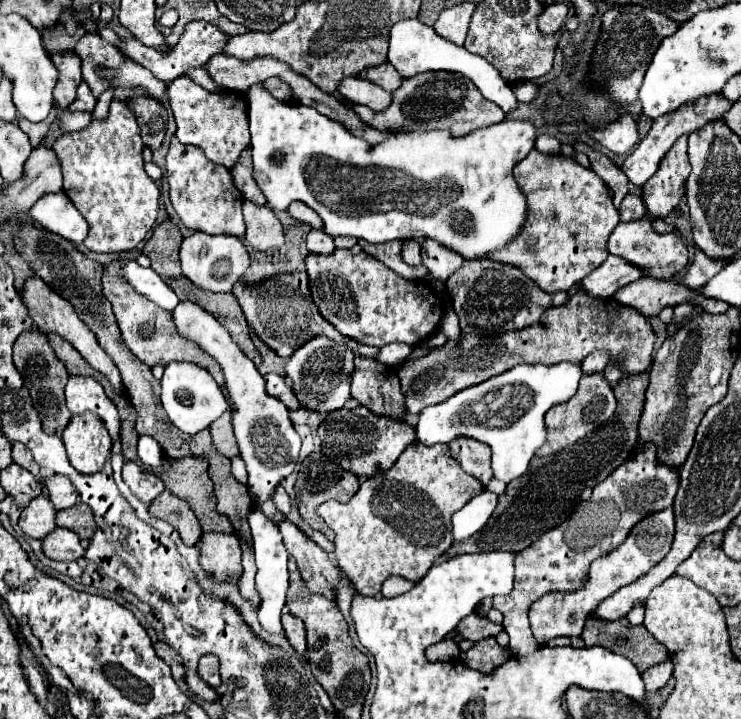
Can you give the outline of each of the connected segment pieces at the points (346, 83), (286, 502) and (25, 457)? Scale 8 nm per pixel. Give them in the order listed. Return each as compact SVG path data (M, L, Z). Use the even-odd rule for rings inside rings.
M359 77L345 78L339 85L339 93L353 103L371 107L373 111L383 111L391 103L391 93L387 93L379 85Z
M278 485L271 497L277 510L279 510L284 516L287 516L291 511L291 499L285 489Z
M13 443L13 461L21 467L25 467L27 471L31 471L37 479L39 479L39 465L33 461L31 451L23 445L23 443Z

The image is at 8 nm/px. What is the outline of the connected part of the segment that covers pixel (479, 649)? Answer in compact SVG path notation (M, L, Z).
M485 637L477 641L469 651L461 653L461 661L481 673L493 673L507 659L509 657L505 655L505 649L495 641L495 637Z

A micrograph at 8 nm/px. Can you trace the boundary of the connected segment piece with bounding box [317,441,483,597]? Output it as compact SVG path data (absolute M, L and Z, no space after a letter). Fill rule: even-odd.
M411 443L395 465L371 479L363 481L359 491L353 495L349 503L327 501L317 507L317 515L335 531L335 557L337 567L355 583L361 595L375 597L381 591L381 583L391 575L401 575L413 583L419 583L425 573L441 559L443 553L449 551L453 545L451 539L451 515L467 503L473 491L481 491L483 485L473 477L467 475L455 459L451 459L445 445L431 445L425 447L423 443Z

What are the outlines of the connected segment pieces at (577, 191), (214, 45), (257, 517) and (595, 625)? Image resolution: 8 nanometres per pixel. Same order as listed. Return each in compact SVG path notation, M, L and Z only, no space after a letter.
M537 149L515 165L515 179L531 207L529 223L515 243L493 251L489 257L523 267L547 293L569 291L609 257L607 241L619 223L611 191L593 169L581 167L571 157L545 155Z
M191 21L191 23L187 23L183 37L181 37L179 43L169 51L169 55L163 55L163 53L159 53L157 49L151 49L151 47L145 47L145 45L143 45L139 39L135 39L135 37L121 37L119 49L121 49L127 57L131 57L133 61L137 61L137 63L141 63L143 67L147 67L151 73L155 73L155 77L171 83L173 79L181 77L187 67L203 67L211 55L221 53L221 49L223 49L223 45L225 45L227 39L229 39L229 37L227 37L223 31L219 31L215 25L211 25L211 23L207 23L207 21Z
M251 511L249 515L249 525L251 525L251 535L253 535L253 545L255 545L255 563L257 563L257 575L255 575L255 587L261 597L259 603L259 623L269 635L281 635L281 609L285 607L285 595L289 589L289 571L287 571L287 551L283 547L279 529L259 511Z
M589 615L585 627L583 627L583 633L581 633L581 639L585 641L587 647L591 645L601 645L613 653L619 653L627 659L631 659L635 663L635 667L639 671L645 671L647 667L651 667L653 663L659 663L663 659L669 657L667 649L663 647L663 643L659 643L643 625L631 625L627 621L627 617L621 617L617 621L605 621L605 619L599 619L595 615Z

